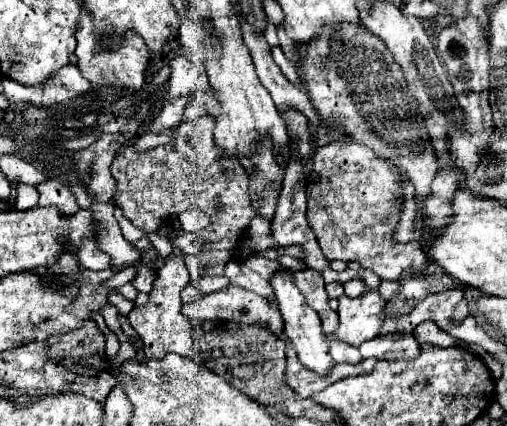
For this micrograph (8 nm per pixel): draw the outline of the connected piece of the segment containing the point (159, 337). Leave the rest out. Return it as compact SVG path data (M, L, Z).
M175 248L167 258L165 258L165 266L157 272L157 280L153 284L151 290L151 302L147 306L135 306L129 312L129 322L133 326L133 330L143 338L145 348L143 348L143 360L151 360L151 358L163 358L169 352L181 354L181 356L195 356L197 350L193 346L193 324L191 320L183 318L181 314L181 290L187 286L189 282L189 272L187 272L187 264L185 264L185 254Z

